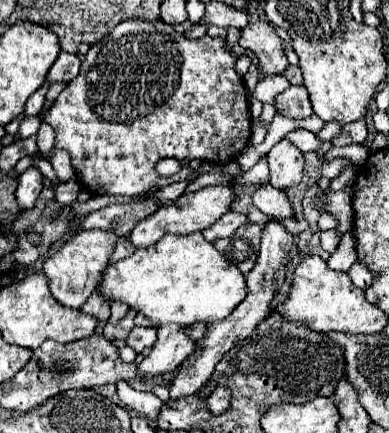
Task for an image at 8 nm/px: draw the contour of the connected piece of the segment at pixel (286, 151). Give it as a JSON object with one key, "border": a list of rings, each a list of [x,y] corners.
{"border":[[[281,139],[275,147],[271,147],[267,157],[269,157],[267,163],[271,169],[269,183],[273,187],[285,189],[285,187],[293,187],[301,181],[305,157],[287,139]]]}

